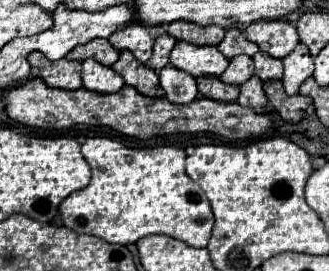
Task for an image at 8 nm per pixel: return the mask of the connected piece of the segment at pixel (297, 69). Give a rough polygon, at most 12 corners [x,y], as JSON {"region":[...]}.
{"region":[[299,44],[283,58],[289,96],[313,74],[313,56]]}

